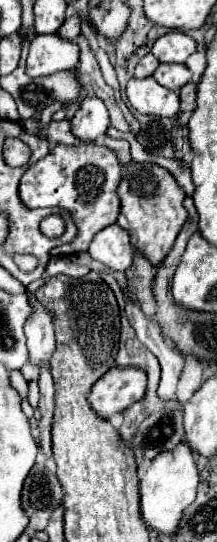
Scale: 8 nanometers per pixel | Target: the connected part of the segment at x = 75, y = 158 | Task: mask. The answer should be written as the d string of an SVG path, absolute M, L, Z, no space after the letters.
M75 144L75 146L53 146L51 152L21 176L19 198L27 208L59 206L73 214L77 224L77 238L71 244L57 246L51 256L71 256L85 252L93 236L105 226L117 222L119 196L117 186L121 182L121 164L111 148L101 144Z

